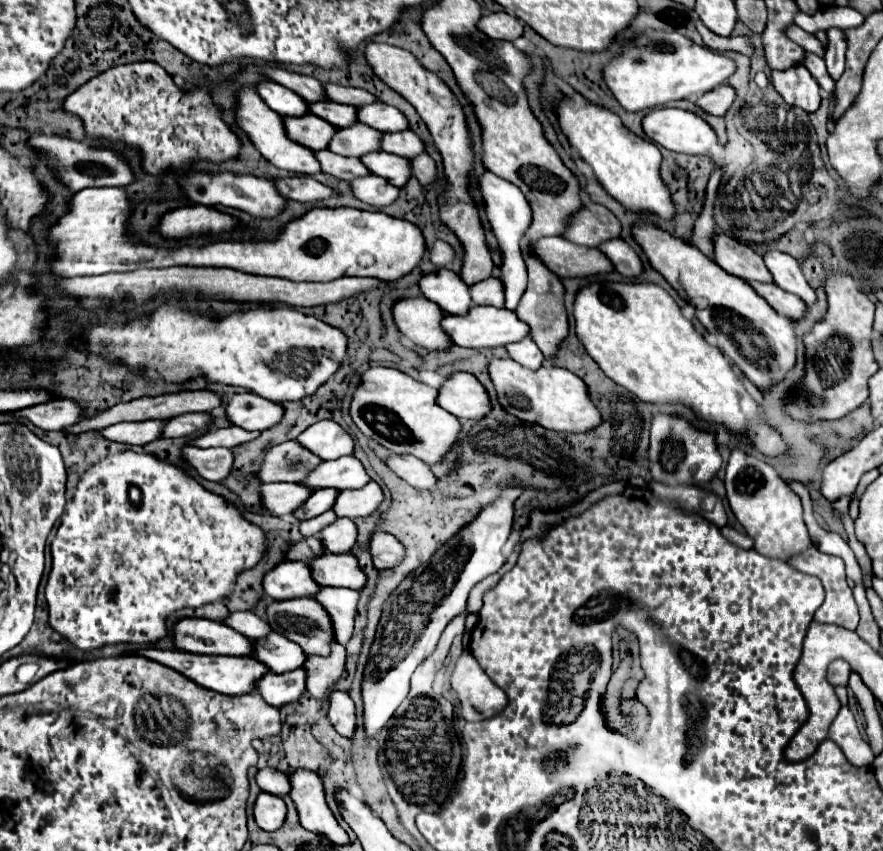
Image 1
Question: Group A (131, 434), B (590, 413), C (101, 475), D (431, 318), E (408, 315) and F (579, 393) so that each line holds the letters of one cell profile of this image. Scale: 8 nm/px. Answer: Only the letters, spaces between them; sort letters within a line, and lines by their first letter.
A
B F
C
D E

